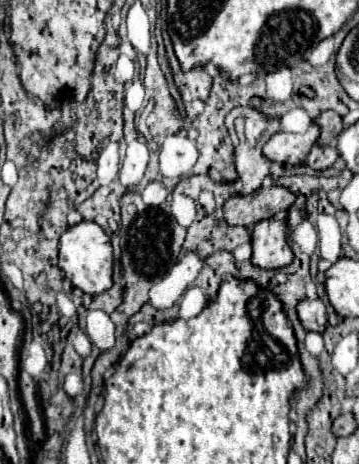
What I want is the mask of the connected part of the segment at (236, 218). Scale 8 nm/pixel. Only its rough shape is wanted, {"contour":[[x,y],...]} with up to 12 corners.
{"contour":[[283,186],[231,196],[229,226],[253,226],[287,212],[295,196]]}

